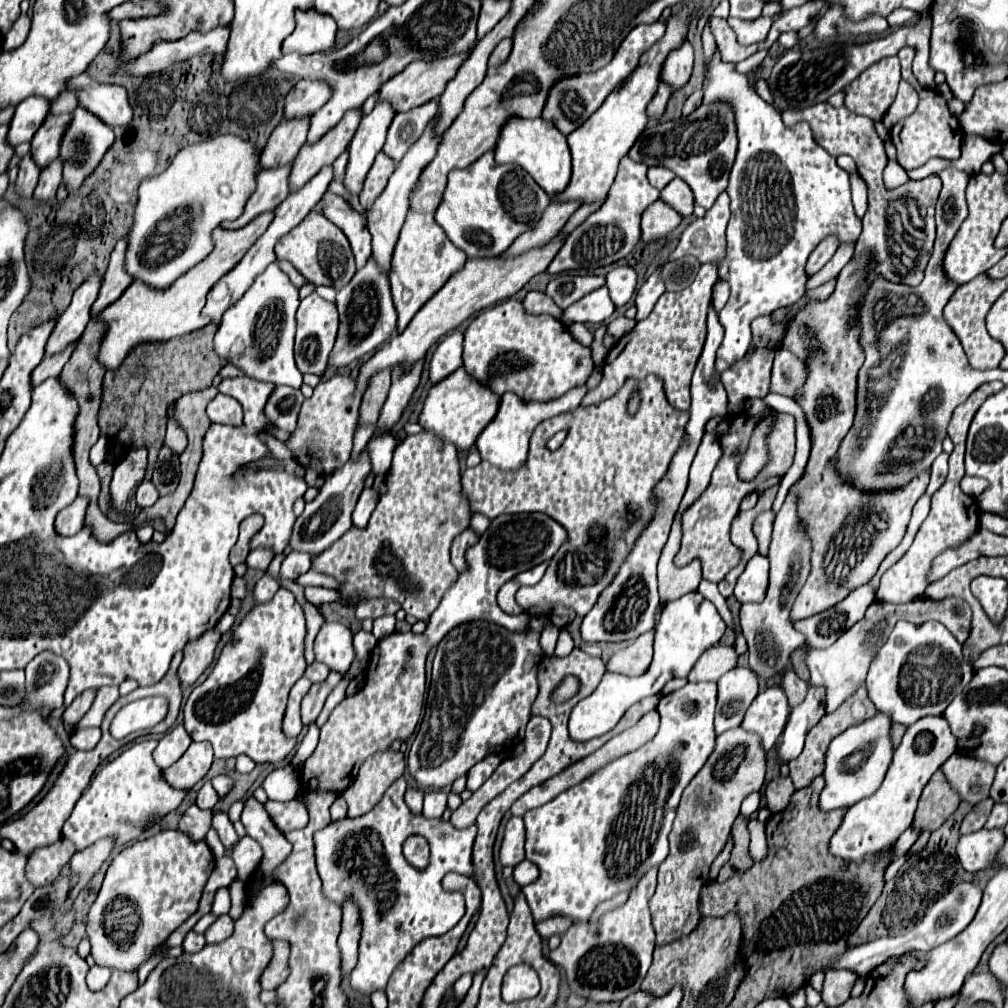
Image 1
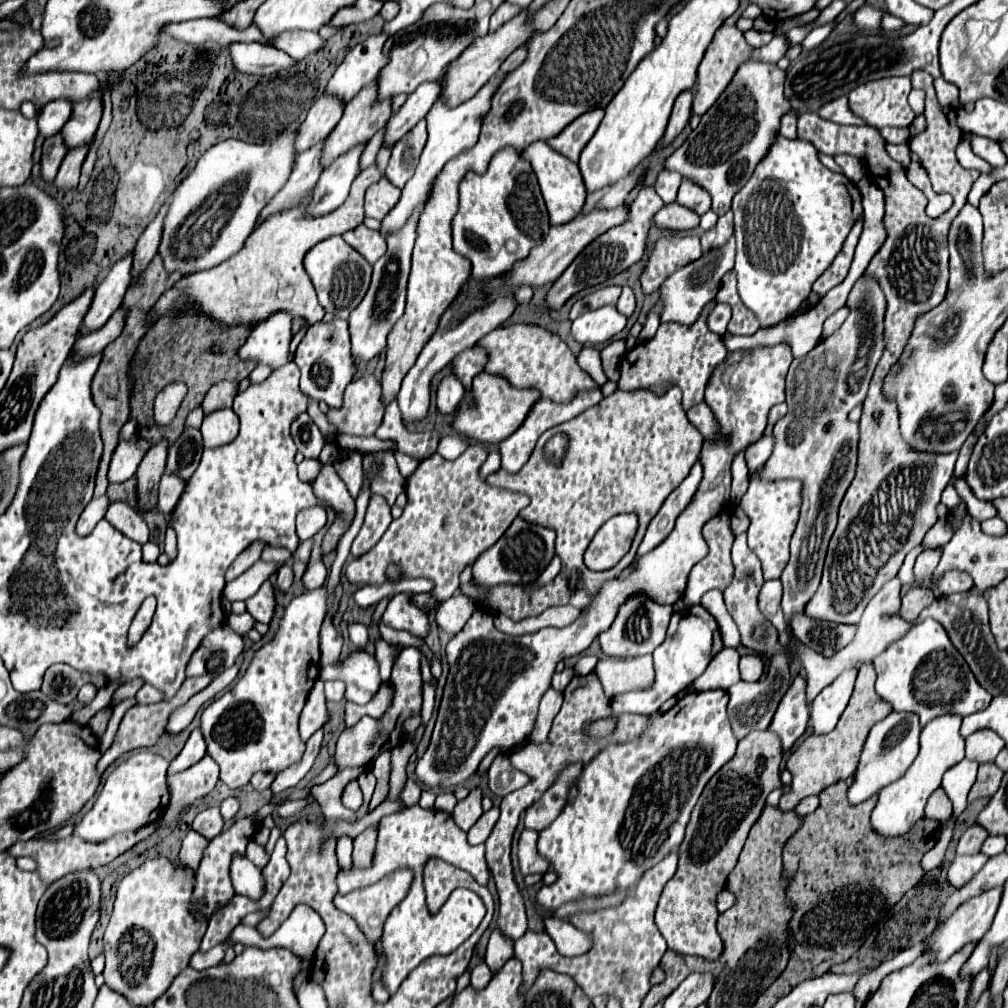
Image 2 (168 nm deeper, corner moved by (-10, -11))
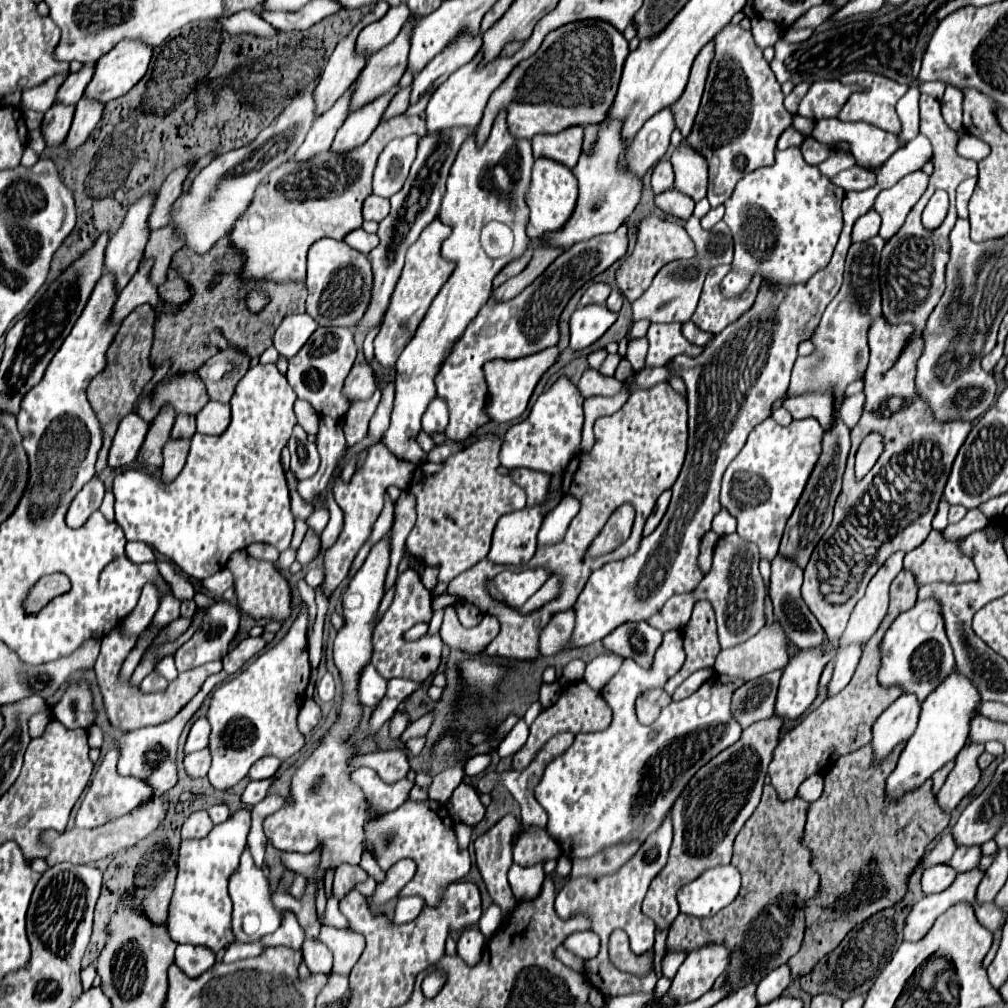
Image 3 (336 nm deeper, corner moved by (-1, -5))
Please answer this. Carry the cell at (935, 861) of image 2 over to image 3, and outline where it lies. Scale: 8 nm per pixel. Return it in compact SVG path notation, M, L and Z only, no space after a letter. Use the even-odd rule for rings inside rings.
M967 743L957 759L955 759L955 767L949 773L945 785L941 787L941 791L937 793L939 803L943 803L943 809L947 809L949 813L957 807L957 803L969 795L973 791L973 787L979 781L979 767L977 767L977 757L985 751L985 747L981 743Z

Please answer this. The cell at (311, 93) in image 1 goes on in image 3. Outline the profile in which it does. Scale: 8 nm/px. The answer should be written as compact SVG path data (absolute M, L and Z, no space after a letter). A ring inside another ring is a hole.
M407 5L391 7L383 19L367 25L359 33L357 51L365 53L365 55L371 55L371 53L379 51L383 45L389 45L397 37L397 33L401 31L401 27L405 25L409 15L411 15L411 11L407 9Z

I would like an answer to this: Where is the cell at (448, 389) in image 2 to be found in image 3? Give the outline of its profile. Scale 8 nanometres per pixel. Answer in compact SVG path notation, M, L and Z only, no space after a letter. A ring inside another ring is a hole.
M435 397L427 409L427 413L423 415L423 431L427 435L433 433L443 433L449 421L449 411L447 411L447 403L441 397Z

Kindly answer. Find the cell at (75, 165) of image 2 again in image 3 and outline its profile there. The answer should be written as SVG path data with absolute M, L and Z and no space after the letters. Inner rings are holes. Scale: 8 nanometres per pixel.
M85 95L79 99L77 109L75 109L75 119L73 119L71 131L69 131L67 139L65 139L65 143L67 143L69 149L79 147L81 141L85 141L85 137L91 135L91 131L95 129L95 125L97 125L99 119L101 119L103 109L105 109L103 103L91 101L91 99L87 99Z

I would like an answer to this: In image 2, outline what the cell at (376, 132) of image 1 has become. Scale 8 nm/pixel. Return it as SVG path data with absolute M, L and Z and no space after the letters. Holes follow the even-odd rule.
M428 81L428 83L422 83L412 95L408 95L406 103L396 113L392 113L386 125L382 147L388 147L388 149L394 147L394 143L402 135L406 135L430 111L438 93L440 93L438 81Z

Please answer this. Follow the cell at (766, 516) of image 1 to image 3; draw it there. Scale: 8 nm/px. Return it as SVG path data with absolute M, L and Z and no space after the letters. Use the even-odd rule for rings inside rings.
M769 417L749 433L745 447L723 475L721 507L737 519L737 533L753 541L761 557L769 561L777 555L785 523L807 485L815 461L819 461L821 441L823 429L815 419L801 419L783 427Z

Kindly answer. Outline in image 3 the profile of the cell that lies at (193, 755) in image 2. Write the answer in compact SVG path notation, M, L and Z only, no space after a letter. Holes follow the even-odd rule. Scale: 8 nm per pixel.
M205 717L197 719L189 731L187 743L185 743L185 753L193 753L199 749L205 749L209 743L209 733L211 733L211 725Z

